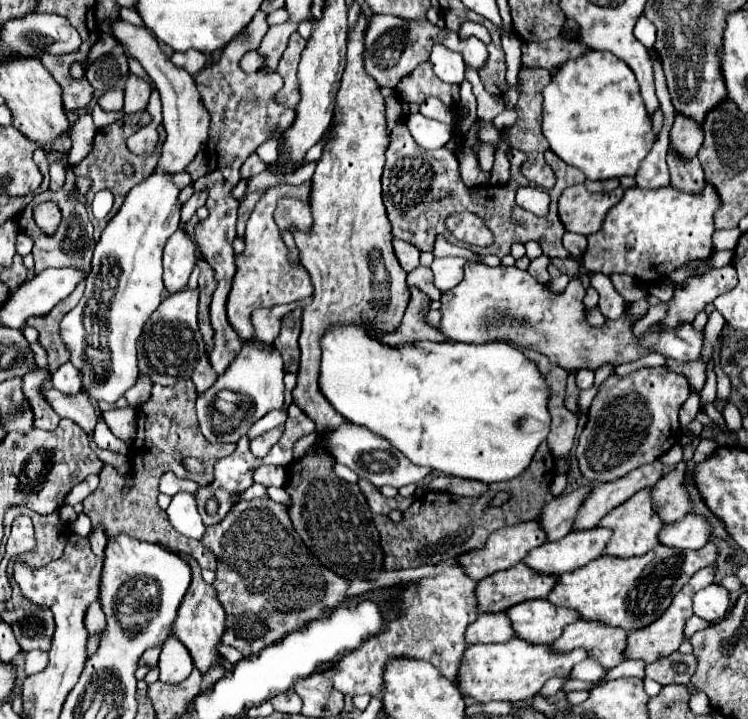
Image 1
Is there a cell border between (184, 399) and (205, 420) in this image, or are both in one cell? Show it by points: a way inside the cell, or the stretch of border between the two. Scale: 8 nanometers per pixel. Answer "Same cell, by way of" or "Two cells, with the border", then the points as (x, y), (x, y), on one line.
Two cells, with the border (198, 392), (197, 400), (195, 401), (195, 411), (201, 433), (205, 436), (205, 439), (212, 444), (236, 443)

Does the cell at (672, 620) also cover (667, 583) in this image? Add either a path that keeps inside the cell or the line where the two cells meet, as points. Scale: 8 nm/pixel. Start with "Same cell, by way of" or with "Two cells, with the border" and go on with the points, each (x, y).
Two cells, with the border (628, 632), (638, 631), (657, 621), (667, 611), (669, 605), (674, 601), (675, 595), (689, 582), (689, 579), (697, 571), (711, 566)

